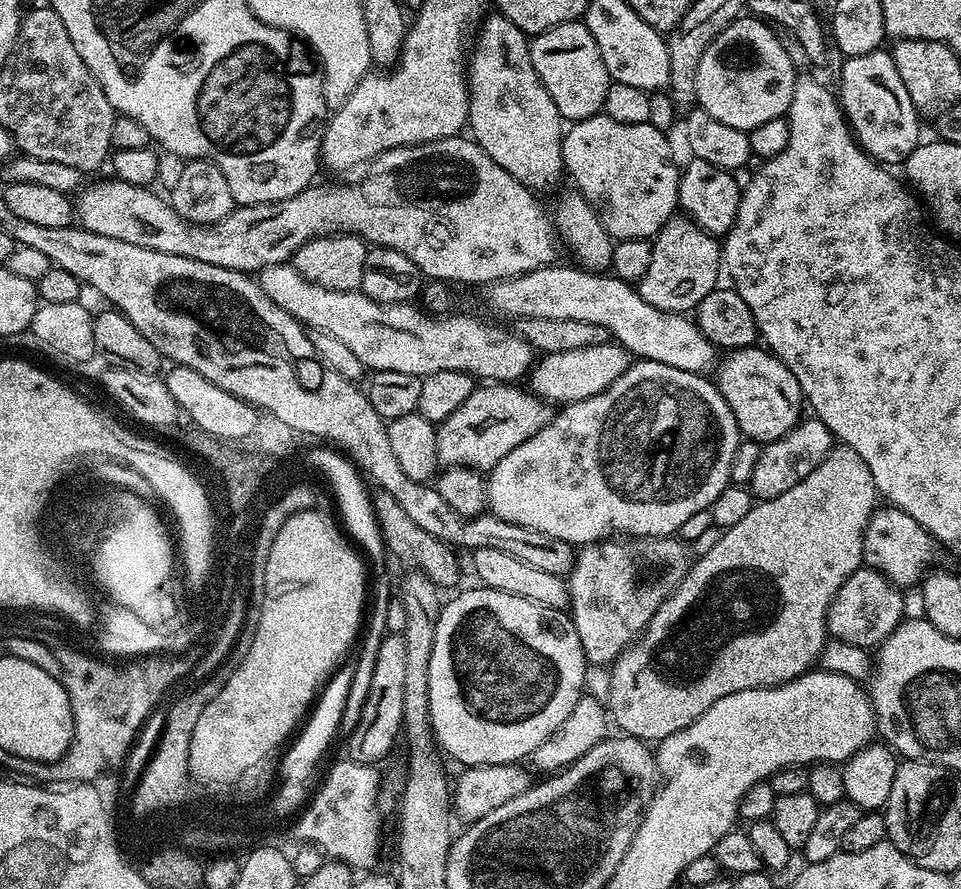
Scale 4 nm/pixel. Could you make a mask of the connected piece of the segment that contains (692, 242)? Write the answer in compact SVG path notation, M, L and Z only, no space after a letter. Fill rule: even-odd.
M677 214L669 218L656 233L652 240L652 253L650 254L650 270L642 274L638 282L640 296L648 302L668 312L691 313L702 302L702 298L718 287L721 272L722 276L722 244L713 236L709 229L697 222L687 214Z

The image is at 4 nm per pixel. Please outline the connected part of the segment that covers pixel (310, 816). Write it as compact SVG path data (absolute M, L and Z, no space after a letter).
M355 759L340 760L329 770L316 797L312 796L299 813L296 836L325 848L331 859L359 866L371 862L380 844L380 772L379 767Z

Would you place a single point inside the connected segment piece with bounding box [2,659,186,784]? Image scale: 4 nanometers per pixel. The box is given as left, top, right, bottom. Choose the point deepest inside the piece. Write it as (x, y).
(110, 706)

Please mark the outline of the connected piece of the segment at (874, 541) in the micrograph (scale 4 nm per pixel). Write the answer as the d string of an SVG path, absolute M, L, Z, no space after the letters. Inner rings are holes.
M893 506L877 507L864 531L864 559L897 586L915 585L925 575L937 541L910 514ZM917 579L917 580L916 580ZM916 580L916 581L915 581Z

